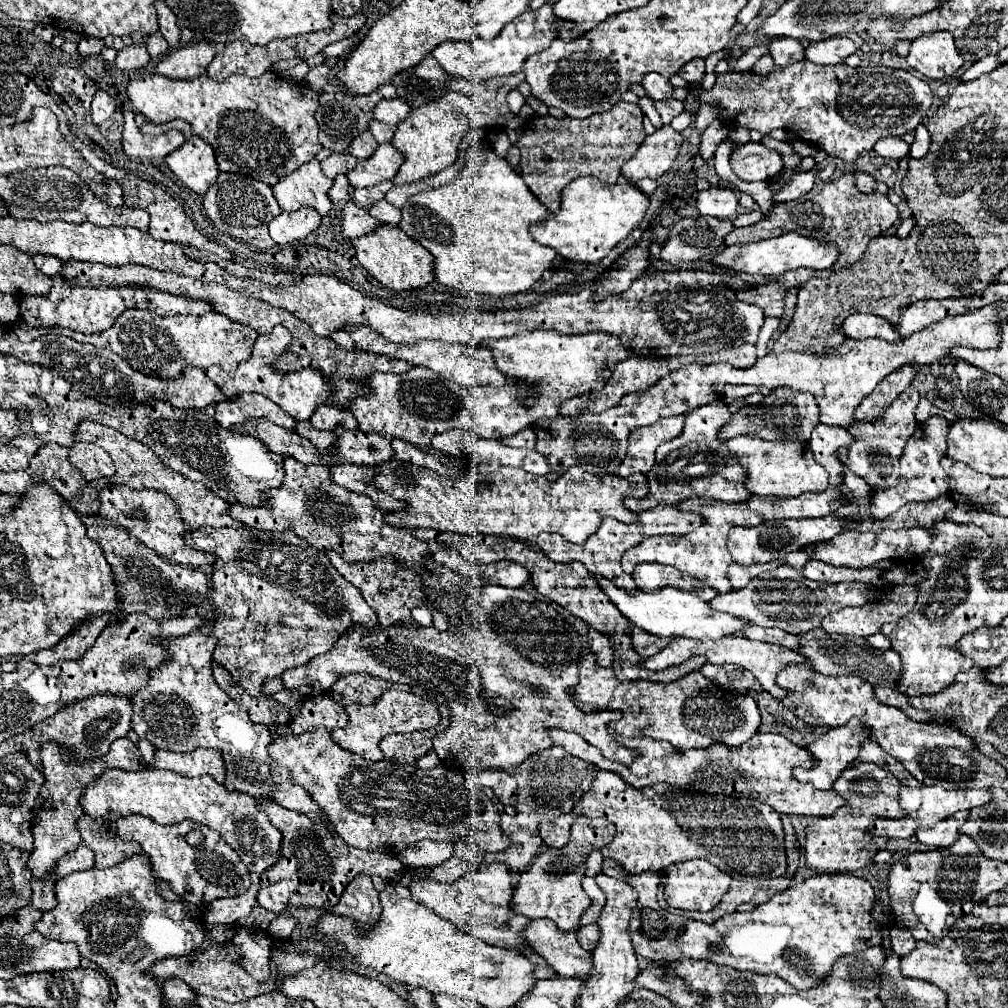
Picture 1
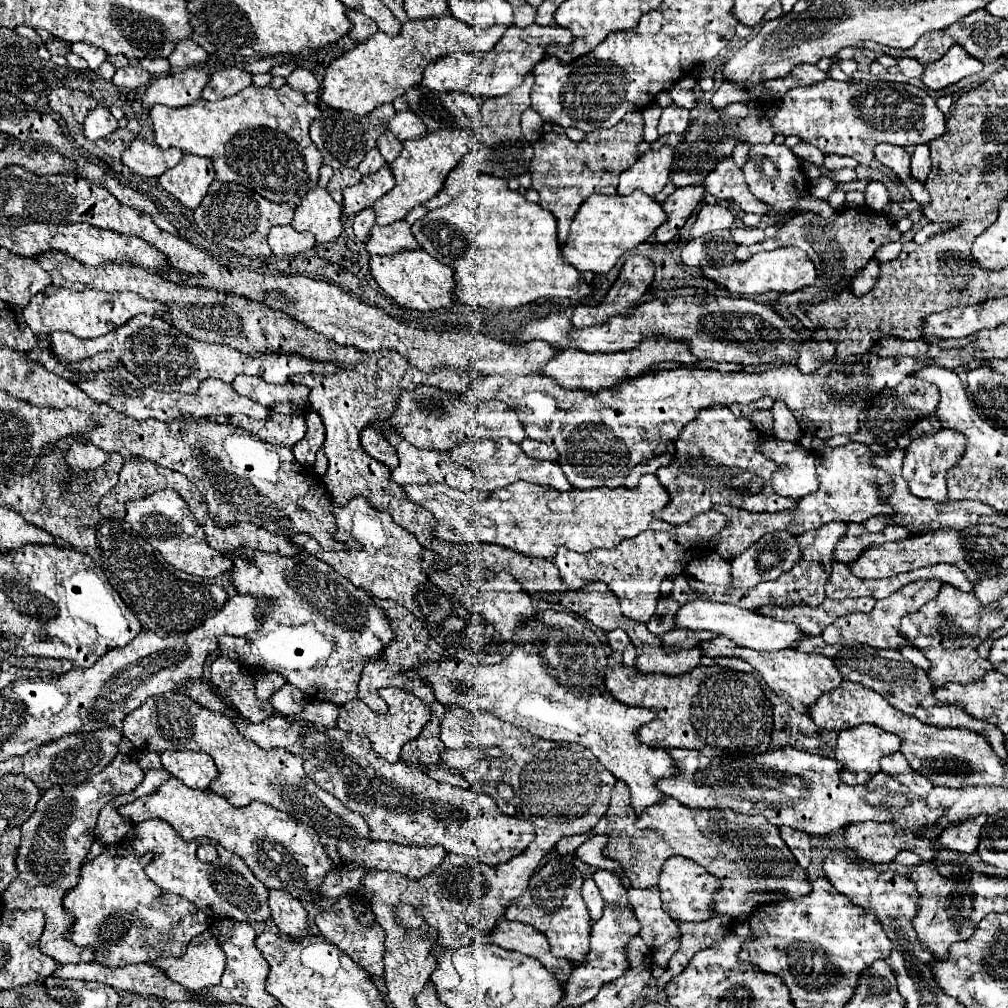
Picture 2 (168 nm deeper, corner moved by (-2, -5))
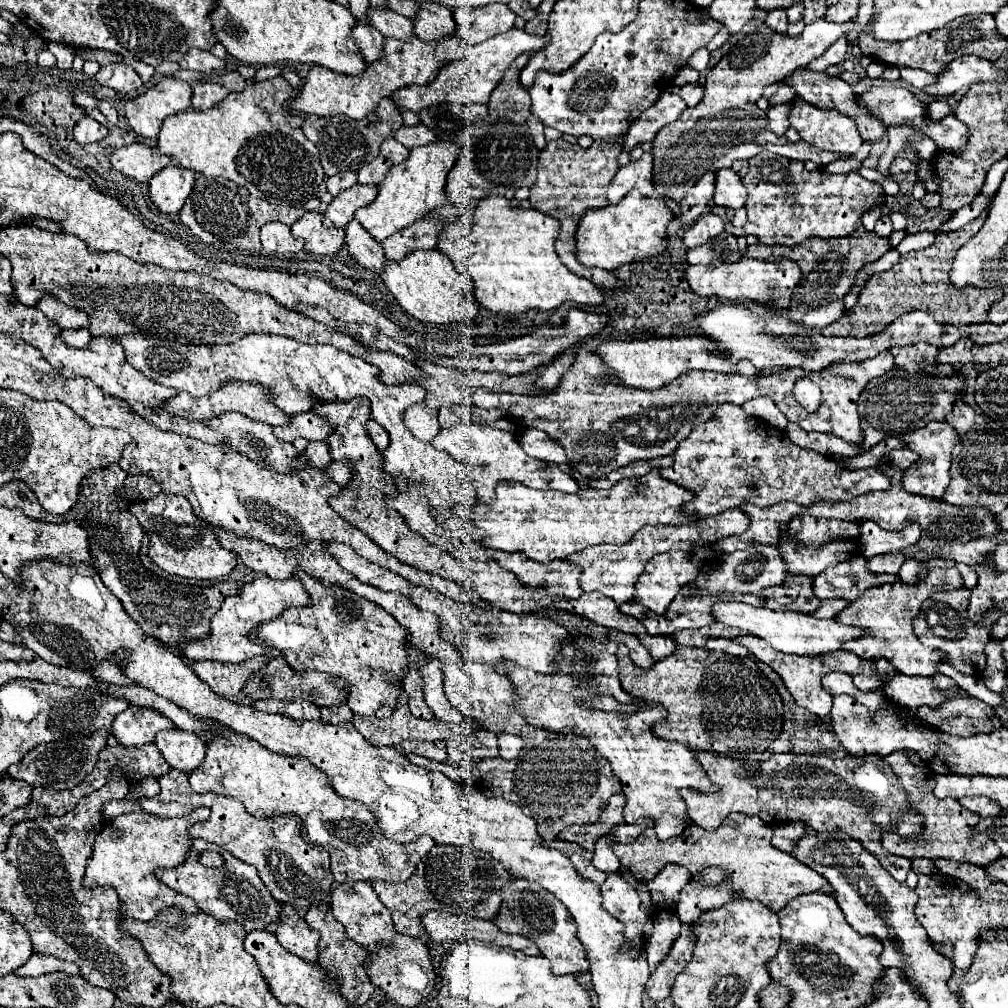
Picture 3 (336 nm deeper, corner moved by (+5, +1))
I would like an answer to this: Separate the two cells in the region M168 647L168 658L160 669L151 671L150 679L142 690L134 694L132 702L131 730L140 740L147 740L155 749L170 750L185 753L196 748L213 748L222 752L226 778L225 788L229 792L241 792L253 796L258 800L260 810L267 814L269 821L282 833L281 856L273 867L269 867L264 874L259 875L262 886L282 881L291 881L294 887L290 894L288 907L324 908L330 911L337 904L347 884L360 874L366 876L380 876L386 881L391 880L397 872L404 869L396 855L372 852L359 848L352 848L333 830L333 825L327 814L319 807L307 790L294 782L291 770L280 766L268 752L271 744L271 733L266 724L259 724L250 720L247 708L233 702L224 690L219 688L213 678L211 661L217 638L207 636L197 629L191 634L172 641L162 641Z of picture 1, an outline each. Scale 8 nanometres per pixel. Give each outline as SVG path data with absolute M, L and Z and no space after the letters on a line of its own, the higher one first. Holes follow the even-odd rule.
M197 629L191 634L180 638L172 638L172 641L162 641L164 647L168 647L168 658L160 669L151 671L150 679L142 690L134 694L132 702L131 730L139 736L140 740L147 740L155 749L170 750L171 752L185 753L196 748L213 748L222 752L226 778L225 788L229 792L241 792L253 796L257 800L268 799L277 802L283 808L304 814L312 822L325 824L328 828L333 825L327 814L319 807L307 790L294 782L291 770L280 766L268 752L271 744L271 733L266 724L259 724L250 720L247 708L233 702L224 690L219 688L213 678L211 661L217 638L207 636Z
M268 799L258 800L260 810L267 814L269 821L282 833L281 856L273 867L259 875L262 886L282 881L291 881L294 887L290 894L288 907L324 908L330 911L337 904L347 884L360 874L380 876L391 880L397 872L404 869L396 855L352 848L325 824L309 820L304 814L283 808Z

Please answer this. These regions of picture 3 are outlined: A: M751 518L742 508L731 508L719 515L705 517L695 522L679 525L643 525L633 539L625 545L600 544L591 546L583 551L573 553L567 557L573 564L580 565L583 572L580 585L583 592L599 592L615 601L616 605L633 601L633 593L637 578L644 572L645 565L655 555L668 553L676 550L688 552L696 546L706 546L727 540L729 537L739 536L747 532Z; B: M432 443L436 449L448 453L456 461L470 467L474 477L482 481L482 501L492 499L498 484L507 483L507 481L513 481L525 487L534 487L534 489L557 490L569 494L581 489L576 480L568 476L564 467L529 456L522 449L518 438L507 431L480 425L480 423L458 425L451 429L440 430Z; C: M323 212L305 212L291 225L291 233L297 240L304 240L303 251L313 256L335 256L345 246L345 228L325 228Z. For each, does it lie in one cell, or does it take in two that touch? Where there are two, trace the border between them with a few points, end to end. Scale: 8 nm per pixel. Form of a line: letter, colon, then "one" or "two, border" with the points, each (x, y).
A: one
B: one
C: one

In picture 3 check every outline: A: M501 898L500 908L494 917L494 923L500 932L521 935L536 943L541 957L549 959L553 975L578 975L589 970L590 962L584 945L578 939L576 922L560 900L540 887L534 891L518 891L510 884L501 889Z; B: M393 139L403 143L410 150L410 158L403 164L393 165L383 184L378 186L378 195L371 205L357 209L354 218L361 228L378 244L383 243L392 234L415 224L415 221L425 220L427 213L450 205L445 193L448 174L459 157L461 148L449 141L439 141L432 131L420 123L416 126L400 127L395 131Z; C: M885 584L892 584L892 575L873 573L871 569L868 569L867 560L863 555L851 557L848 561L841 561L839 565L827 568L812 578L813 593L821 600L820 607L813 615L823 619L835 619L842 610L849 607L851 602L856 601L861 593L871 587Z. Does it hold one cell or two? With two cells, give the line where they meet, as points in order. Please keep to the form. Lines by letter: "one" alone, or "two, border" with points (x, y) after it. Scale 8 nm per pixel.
A: one
B: two, border (437, 140), (415, 146), (410, 150)
C: two, border (821, 601), (828, 598), (840, 598), (845, 599), (849, 603)

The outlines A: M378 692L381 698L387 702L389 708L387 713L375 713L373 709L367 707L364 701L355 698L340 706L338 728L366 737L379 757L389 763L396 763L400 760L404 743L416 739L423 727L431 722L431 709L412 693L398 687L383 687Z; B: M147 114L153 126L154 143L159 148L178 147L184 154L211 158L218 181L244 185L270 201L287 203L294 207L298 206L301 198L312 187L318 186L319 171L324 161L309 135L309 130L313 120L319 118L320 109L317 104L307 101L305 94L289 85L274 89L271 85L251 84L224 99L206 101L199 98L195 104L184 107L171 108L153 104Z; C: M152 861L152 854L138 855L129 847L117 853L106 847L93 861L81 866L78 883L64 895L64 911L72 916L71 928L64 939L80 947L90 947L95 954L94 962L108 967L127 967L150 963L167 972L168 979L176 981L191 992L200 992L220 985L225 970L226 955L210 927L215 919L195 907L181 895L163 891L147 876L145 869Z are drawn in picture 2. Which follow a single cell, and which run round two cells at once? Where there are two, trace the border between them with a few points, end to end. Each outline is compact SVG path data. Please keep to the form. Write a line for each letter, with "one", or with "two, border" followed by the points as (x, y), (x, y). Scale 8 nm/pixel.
A: one
B: one
C: two, border (209, 929), (197, 934), (180, 956), (162, 956), (151, 963)

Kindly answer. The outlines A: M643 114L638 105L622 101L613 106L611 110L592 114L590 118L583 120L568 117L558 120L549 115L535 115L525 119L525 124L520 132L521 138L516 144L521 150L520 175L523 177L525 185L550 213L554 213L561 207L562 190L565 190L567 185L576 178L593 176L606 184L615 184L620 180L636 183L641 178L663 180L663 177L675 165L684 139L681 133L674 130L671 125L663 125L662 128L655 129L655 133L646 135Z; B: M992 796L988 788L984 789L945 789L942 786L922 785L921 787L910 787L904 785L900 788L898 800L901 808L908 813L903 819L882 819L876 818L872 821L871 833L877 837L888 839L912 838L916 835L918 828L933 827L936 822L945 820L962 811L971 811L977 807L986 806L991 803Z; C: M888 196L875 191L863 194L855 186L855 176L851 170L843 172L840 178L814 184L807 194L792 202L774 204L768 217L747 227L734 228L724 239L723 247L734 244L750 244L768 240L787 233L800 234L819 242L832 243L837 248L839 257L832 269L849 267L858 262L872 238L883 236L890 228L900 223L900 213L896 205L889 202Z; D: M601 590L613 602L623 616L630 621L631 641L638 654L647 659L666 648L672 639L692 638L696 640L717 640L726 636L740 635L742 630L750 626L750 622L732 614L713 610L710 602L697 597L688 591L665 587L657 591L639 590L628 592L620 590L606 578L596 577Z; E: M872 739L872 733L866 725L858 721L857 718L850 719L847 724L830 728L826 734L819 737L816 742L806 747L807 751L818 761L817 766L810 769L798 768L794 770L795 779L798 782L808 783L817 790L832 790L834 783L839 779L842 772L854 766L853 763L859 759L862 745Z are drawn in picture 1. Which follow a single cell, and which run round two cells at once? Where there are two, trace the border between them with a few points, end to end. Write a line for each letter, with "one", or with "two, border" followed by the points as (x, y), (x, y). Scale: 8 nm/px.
A: two, border (646, 135), (636, 151), (620, 168), (621, 179)
B: one
C: one
D: two, border (630, 623), (645, 629), (650, 634), (671, 639)
E: one

